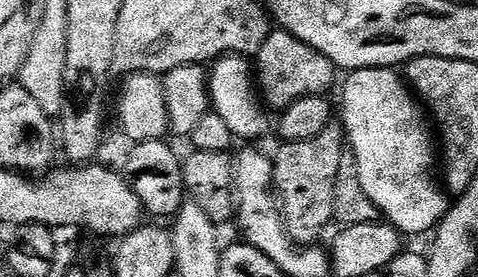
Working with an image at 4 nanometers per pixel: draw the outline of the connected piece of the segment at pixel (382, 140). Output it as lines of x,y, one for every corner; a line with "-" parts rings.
350,77
346,88
342,91
340,123
344,128
349,150
358,166
360,185
363,186
364,193
378,207
381,218
403,236
422,235
425,231
433,232
444,214
443,188
441,186
438,188
434,184
433,177
430,176
430,162
433,161
434,155
430,152
430,131
418,116
419,104
413,98
410,98
411,100
382,99
378,91
366,91
361,95
362,87
354,79
357,78

